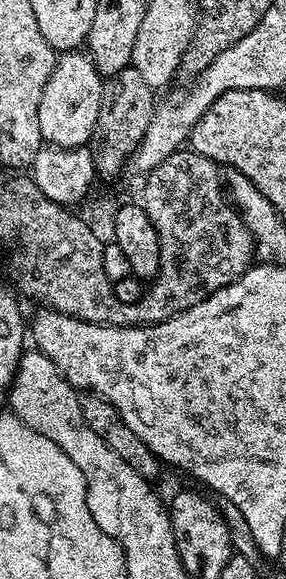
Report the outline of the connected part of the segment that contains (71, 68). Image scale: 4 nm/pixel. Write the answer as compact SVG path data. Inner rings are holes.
M84 50L66 51L58 58L47 85L43 89L43 101L39 101L39 129L42 140L50 147L84 147L93 138L99 121L101 98L105 92L103 77L95 69Z

